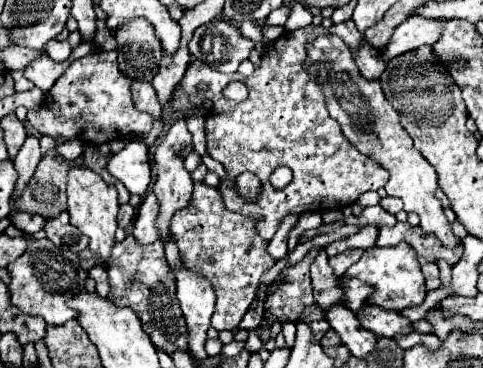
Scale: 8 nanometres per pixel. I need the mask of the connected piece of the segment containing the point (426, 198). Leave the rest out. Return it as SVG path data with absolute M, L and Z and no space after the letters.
M321 35L315 41L307 43L307 59L309 63L319 61L321 85L325 91L325 101L331 117L341 125L343 135L349 139L353 147L357 147L363 155L377 161L383 169L389 171L389 181L385 185L387 195L399 197L405 203L405 211L413 211L421 219L421 229L425 233L433 233L443 247L455 249L461 241L453 235L451 225L443 213L441 201L435 197L437 191L437 173L425 161L425 157L413 147L411 135L401 127L399 113L391 107L381 91L379 83L369 83L357 69L351 49L343 39L335 35Z

